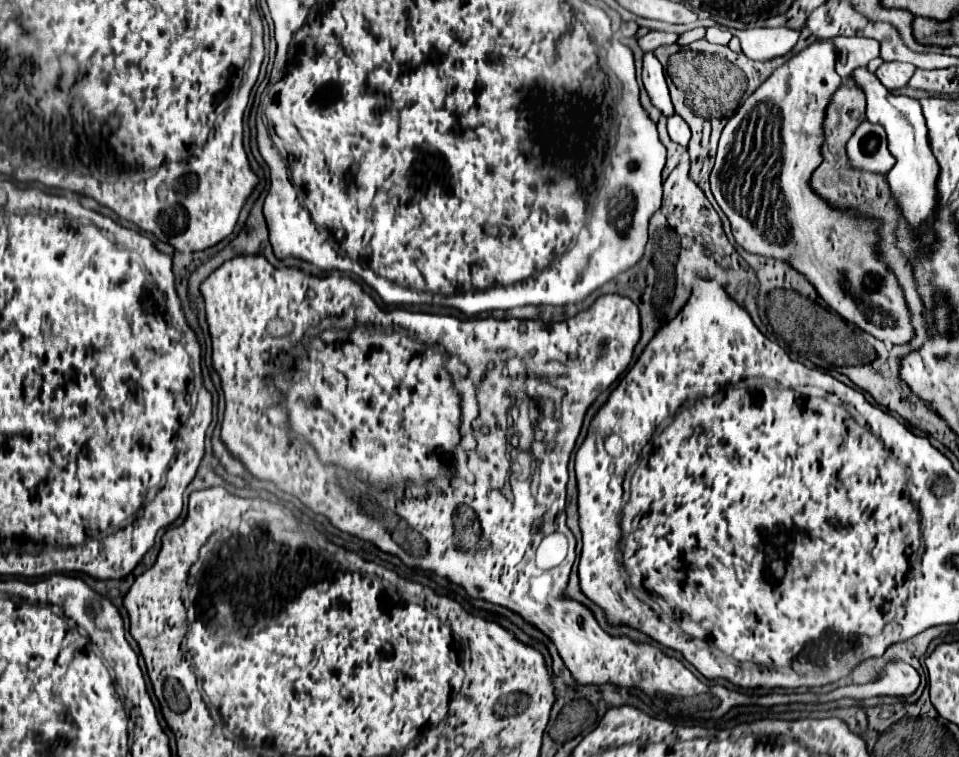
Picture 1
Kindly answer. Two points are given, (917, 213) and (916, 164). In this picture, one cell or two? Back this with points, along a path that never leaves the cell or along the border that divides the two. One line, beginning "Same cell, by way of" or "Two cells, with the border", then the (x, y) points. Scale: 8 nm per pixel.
Same cell, by way of (920, 191)

